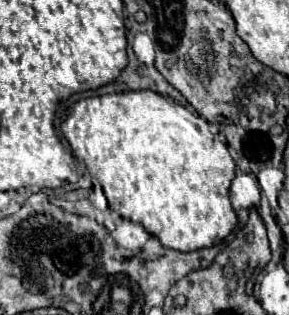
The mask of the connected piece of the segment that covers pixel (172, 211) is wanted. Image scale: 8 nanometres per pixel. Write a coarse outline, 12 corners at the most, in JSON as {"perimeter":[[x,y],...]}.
{"perimeter":[[152,90],[90,96],[60,131],[79,181],[180,252],[238,220],[236,164]]}

